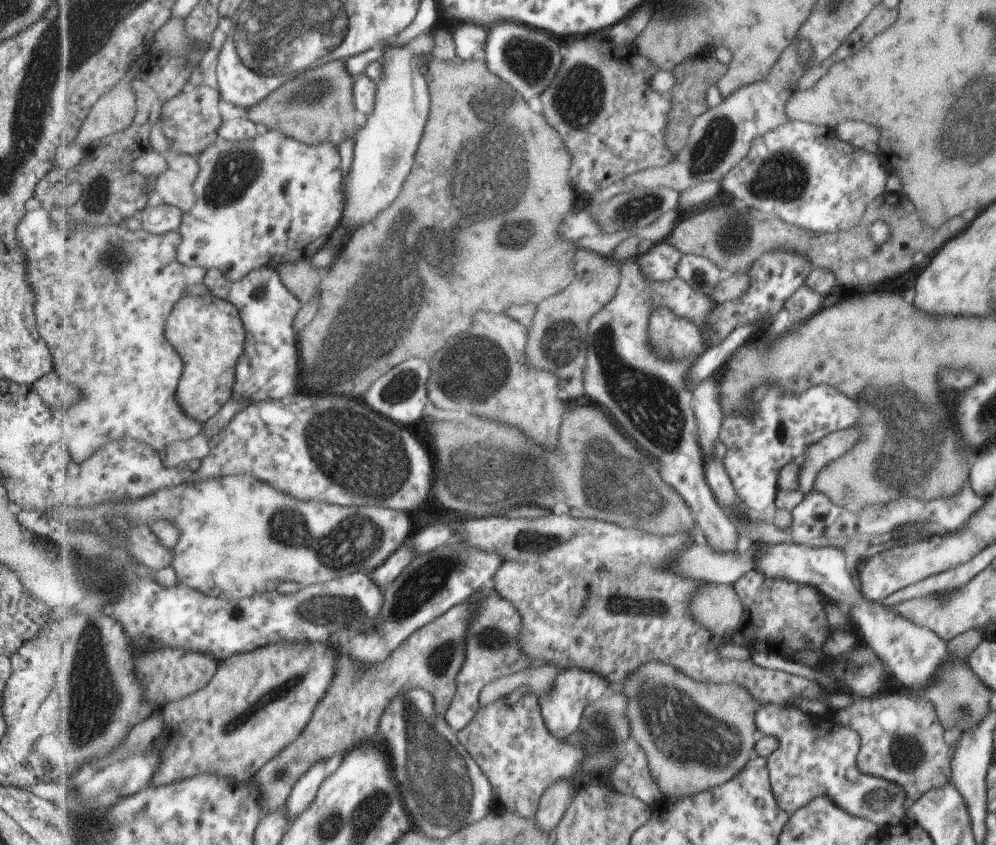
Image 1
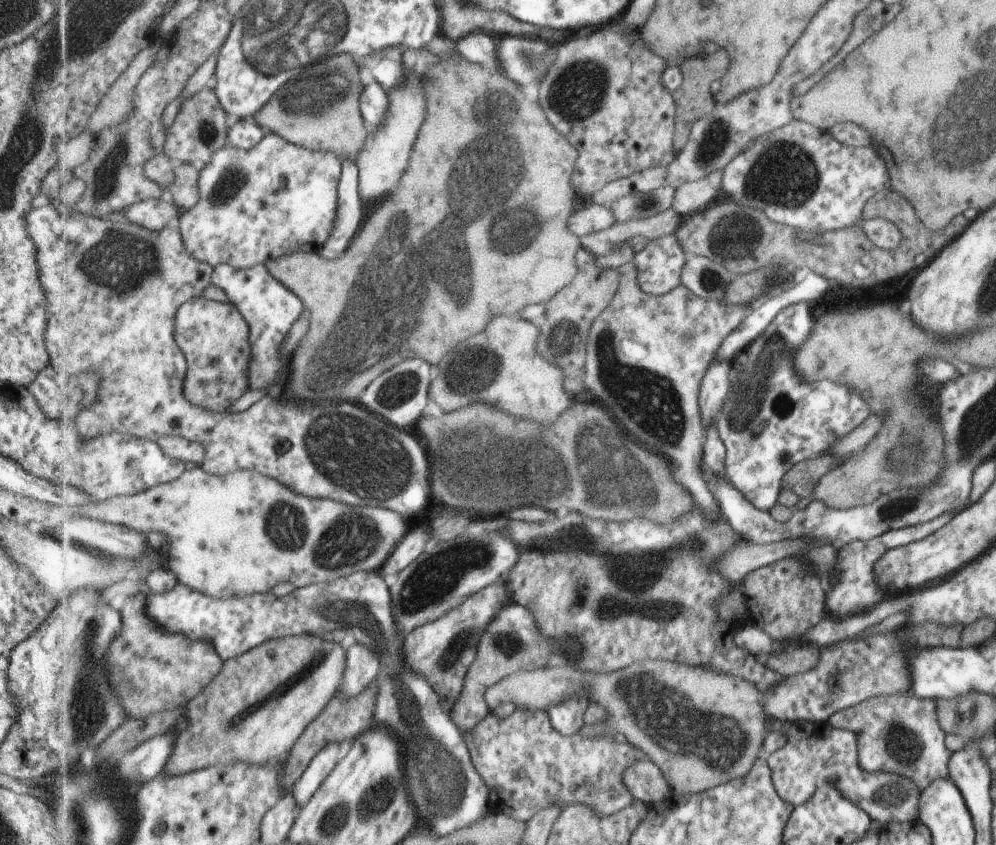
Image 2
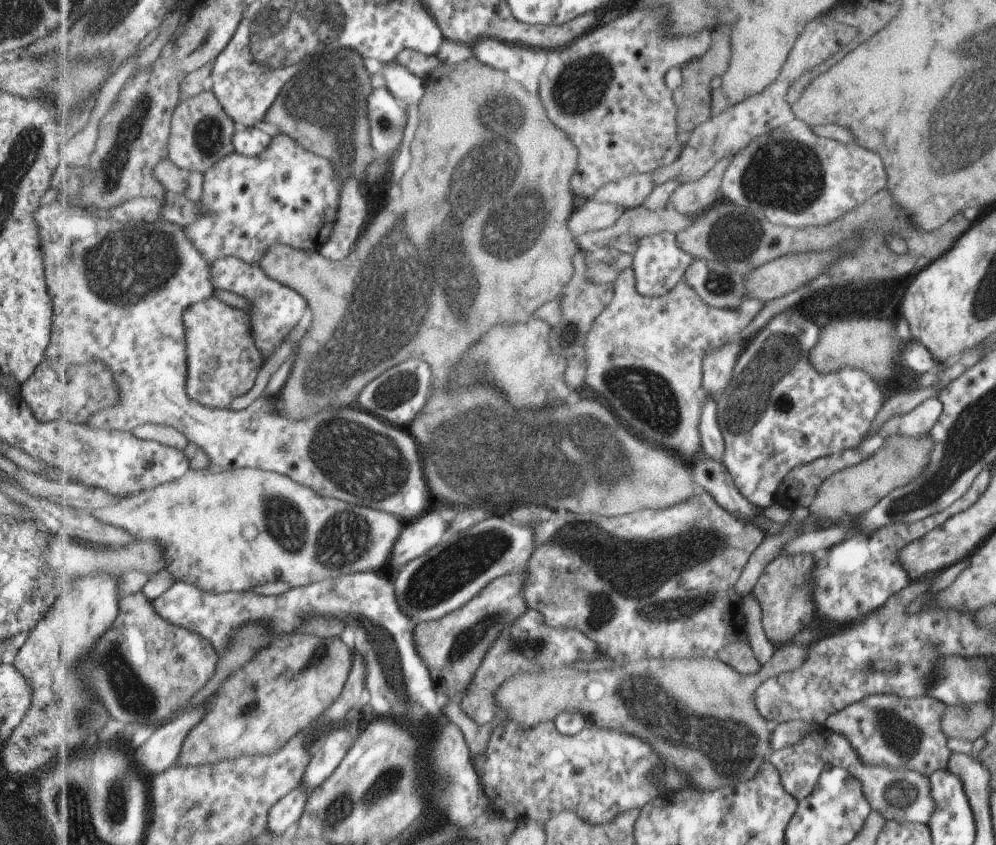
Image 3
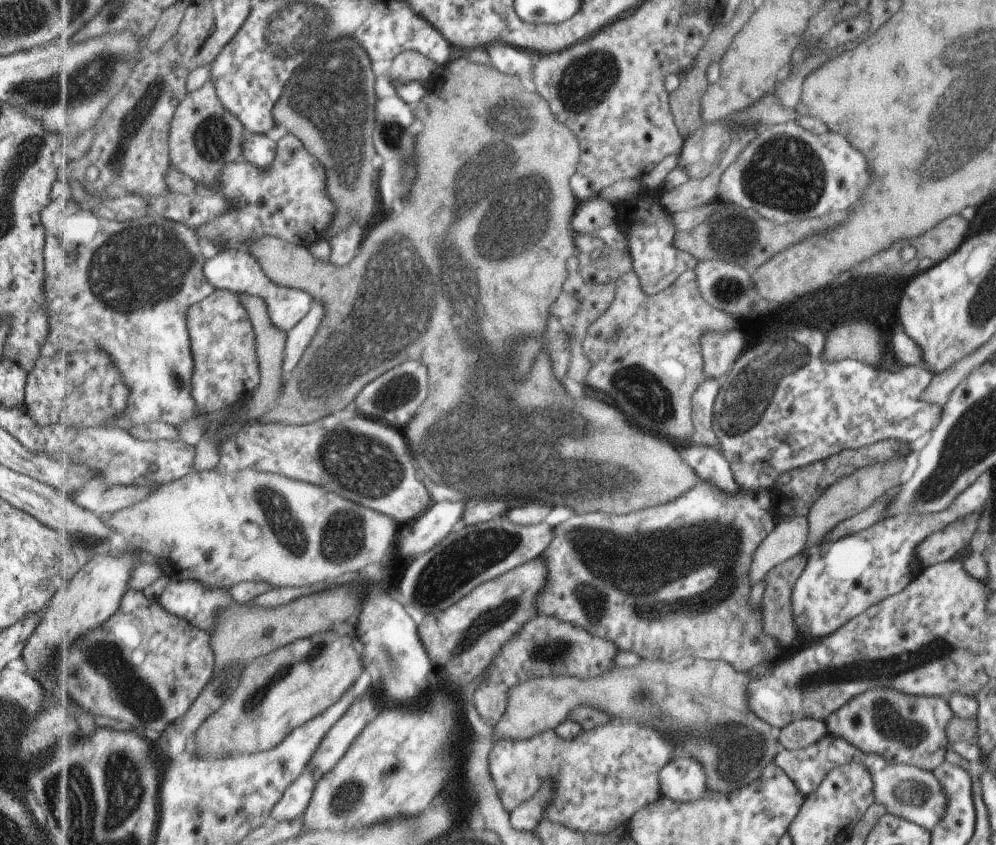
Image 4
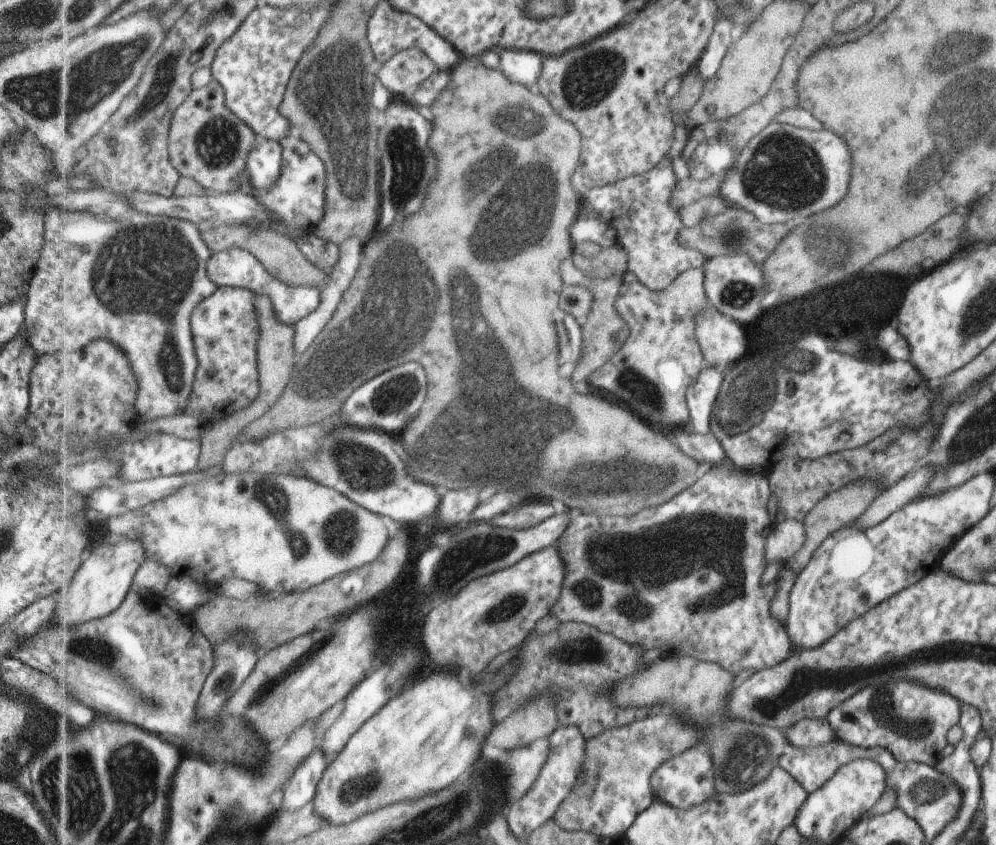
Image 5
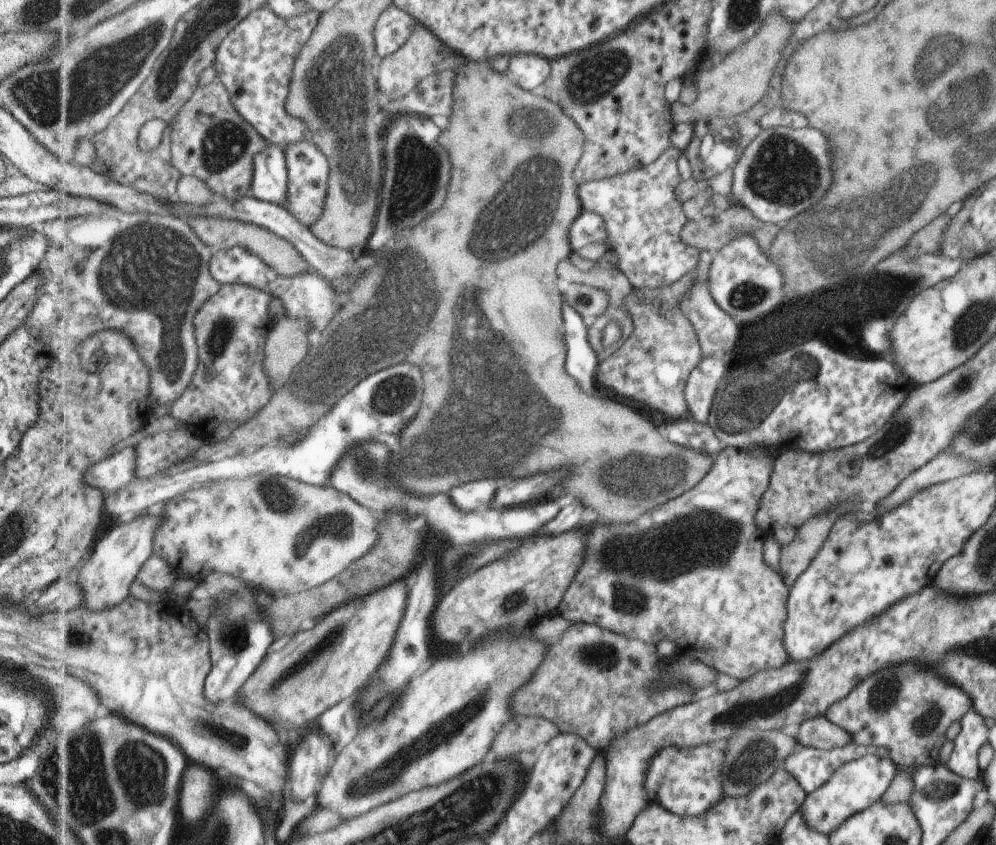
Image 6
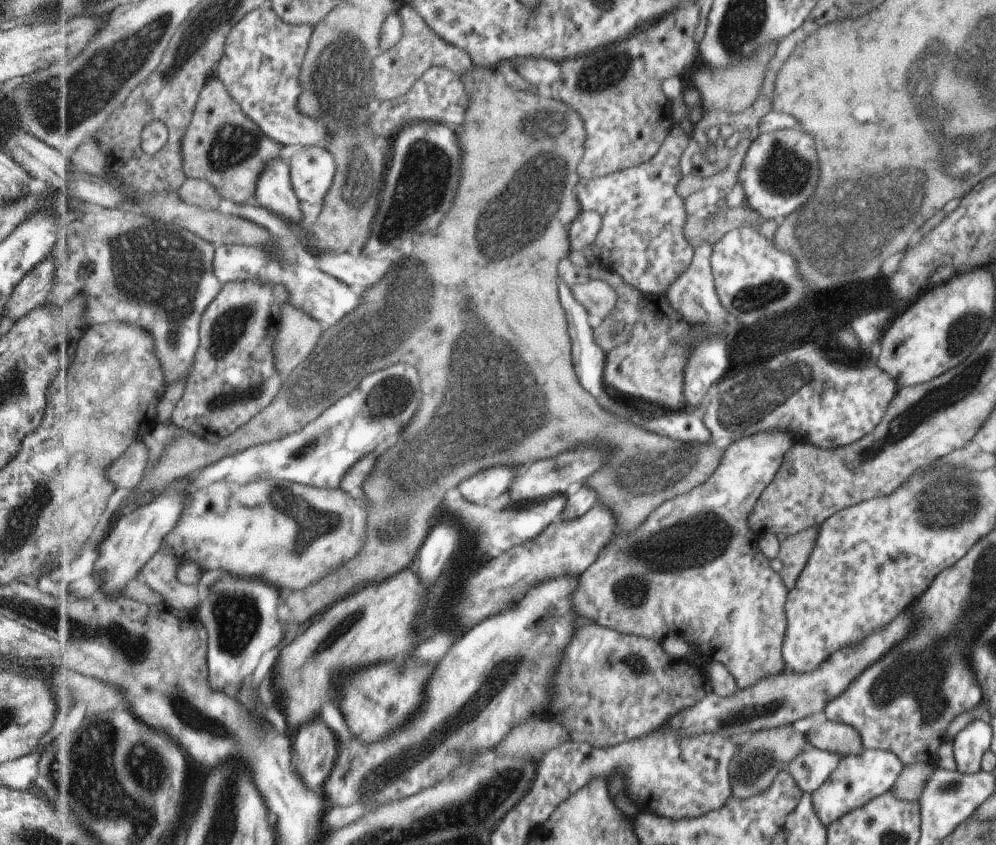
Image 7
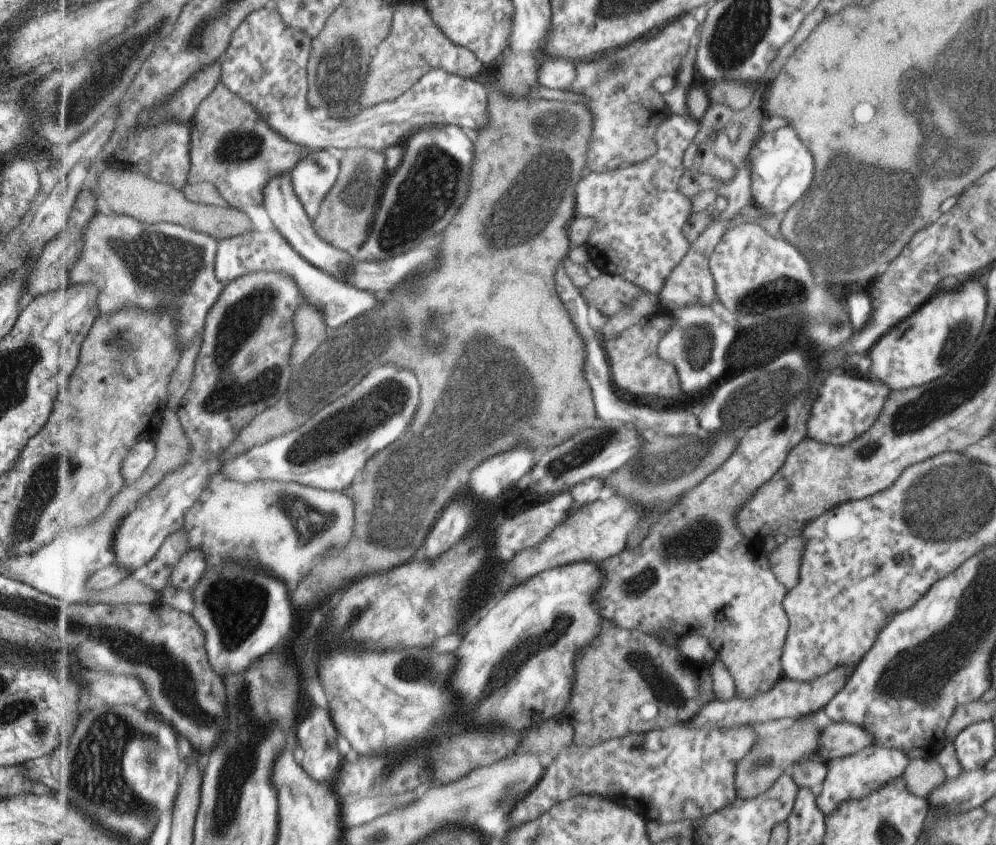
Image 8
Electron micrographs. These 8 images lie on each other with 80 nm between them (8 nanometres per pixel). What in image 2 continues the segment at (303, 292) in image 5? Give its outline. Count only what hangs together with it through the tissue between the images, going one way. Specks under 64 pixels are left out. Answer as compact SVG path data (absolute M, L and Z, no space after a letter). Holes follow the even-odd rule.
M220 262L214 267L214 274L211 277L211 284L218 286L227 293L228 300L233 303L243 314L247 324L250 326L250 341L253 348L253 356L250 358L253 363L250 364L251 390L268 390L268 395L275 398L285 397L285 387L289 381L291 374L290 360L293 354L289 355L289 359L281 356L281 346L285 342L285 338L290 334L293 324L297 322L297 318L301 316L301 312L305 312L305 304L293 294L292 290L288 290L276 279L264 265L257 265L248 269L236 269L228 262Z

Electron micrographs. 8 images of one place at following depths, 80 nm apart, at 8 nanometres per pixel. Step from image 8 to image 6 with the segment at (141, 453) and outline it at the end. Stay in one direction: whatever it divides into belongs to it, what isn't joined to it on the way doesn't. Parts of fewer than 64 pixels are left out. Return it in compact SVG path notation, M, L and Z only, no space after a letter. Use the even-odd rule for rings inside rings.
M127 447L117 454L105 457L92 464L84 474L84 481L102 493L121 490L124 486L137 480L135 447Z

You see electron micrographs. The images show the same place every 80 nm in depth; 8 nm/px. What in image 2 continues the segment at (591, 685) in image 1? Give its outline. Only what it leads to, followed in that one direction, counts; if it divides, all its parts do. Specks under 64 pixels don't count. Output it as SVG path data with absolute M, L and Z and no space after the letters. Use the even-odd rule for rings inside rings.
M585 696L581 698L571 698L563 704L551 706L548 716L550 717L553 727L564 736L577 735L585 722L585 710L591 706L591 700Z

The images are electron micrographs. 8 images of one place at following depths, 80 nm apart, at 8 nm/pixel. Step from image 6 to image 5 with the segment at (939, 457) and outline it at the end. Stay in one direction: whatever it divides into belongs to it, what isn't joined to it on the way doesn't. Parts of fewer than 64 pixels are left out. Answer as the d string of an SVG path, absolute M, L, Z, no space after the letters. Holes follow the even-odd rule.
M926 464L911 478L899 479L897 483L889 485L857 519L847 526L862 531L885 520L890 514L912 501L926 487L931 475L932 465Z

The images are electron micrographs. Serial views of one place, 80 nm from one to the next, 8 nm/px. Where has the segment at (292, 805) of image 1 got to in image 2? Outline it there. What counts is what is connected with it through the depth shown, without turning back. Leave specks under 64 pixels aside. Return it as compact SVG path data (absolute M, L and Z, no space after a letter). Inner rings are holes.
M335 742L323 748L323 751L319 752L318 756L315 756L302 779L292 789L291 794L295 796L299 806L303 808L311 801L311 798L319 791L323 782L338 766L337 756L343 754L346 749L347 747L341 742Z

